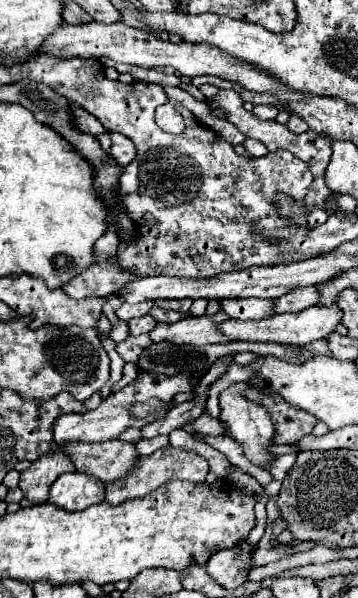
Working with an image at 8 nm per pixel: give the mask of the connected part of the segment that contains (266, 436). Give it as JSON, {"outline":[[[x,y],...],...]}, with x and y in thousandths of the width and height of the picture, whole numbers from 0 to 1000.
{"outline":[[[659,639],[642,649],[615,656],[615,682],[620,682],[615,706],[631,709],[642,732],[659,736],[676,746],[687,766],[709,779],[721,779],[732,786],[754,786],[765,769],[771,769],[771,763],[754,756],[754,749],[765,746],[765,732],[771,732],[771,712],[754,699],[749,682],[726,672],[709,672],[709,669],[687,666],[687,659],[682,659],[687,652],[693,652],[693,639]]]}

